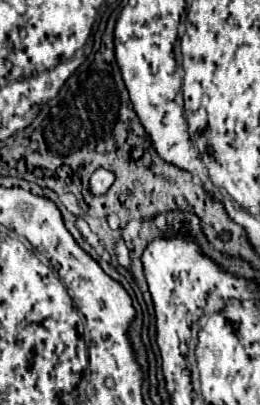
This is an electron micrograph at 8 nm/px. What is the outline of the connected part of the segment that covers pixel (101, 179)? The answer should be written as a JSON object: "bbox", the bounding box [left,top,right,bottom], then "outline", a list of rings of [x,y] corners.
{"bbox":[91,169,115,195],"outline":[[[97,169],[93,175],[91,175],[91,193],[95,195],[101,195],[101,193],[107,193],[109,187],[113,185],[115,181],[115,173],[109,171],[109,169]]]}

